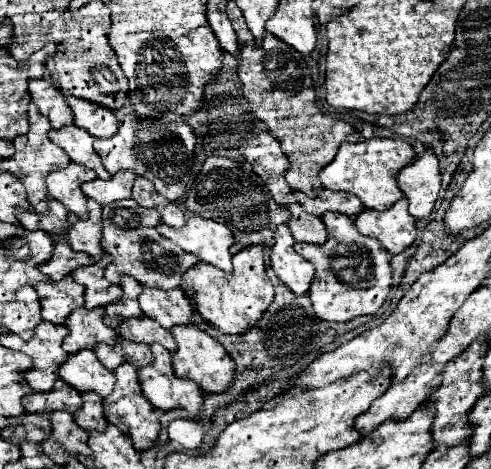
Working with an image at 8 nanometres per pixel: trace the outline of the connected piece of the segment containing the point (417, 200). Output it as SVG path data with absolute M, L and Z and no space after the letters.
M425 148L409 166L397 172L397 186L409 200L409 214L417 220L427 218L441 188L439 162L433 148Z

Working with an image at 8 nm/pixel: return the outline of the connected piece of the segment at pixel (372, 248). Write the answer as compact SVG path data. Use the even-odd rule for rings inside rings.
M325 212L323 224L327 226L327 240L323 244L295 244L295 250L315 266L315 278L309 288L315 314L327 322L347 322L355 316L375 314L393 286L385 248L377 240L361 236L353 220L345 214Z

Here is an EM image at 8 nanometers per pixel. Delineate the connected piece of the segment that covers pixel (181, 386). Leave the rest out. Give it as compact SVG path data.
M151 344L153 362L137 370L143 396L161 410L169 408L187 408L195 416L201 408L203 392L193 384L193 380L179 378L169 364L169 350L161 344Z

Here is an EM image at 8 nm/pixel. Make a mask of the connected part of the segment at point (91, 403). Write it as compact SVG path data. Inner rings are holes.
M81 392L83 406L73 414L75 422L85 430L101 430L105 428L107 420L103 414L103 398L97 392Z

